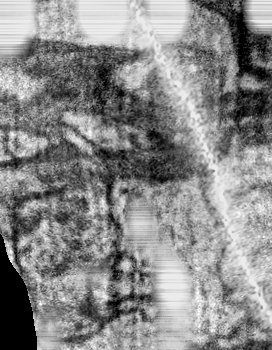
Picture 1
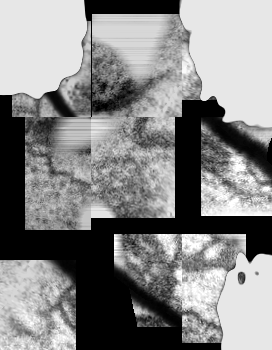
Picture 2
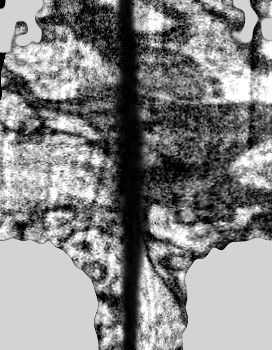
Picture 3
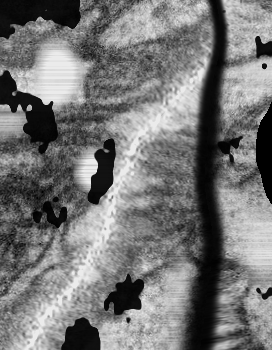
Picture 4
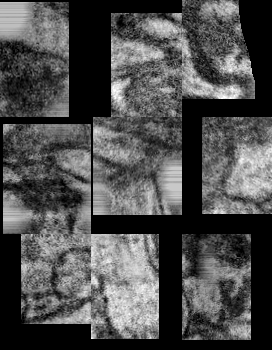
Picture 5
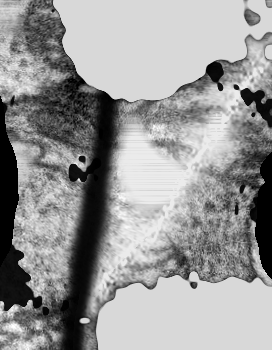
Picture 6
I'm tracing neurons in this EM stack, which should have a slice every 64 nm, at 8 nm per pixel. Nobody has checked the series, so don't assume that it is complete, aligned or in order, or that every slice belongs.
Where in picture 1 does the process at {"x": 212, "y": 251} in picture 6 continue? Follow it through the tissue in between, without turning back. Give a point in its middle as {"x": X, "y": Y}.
{"x": 72, "y": 236}

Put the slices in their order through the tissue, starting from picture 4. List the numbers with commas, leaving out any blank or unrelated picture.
4, 3, 5, 1, 6, 2

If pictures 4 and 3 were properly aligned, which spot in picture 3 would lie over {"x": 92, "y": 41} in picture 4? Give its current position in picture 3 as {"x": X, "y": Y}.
{"x": 194, "y": 29}

